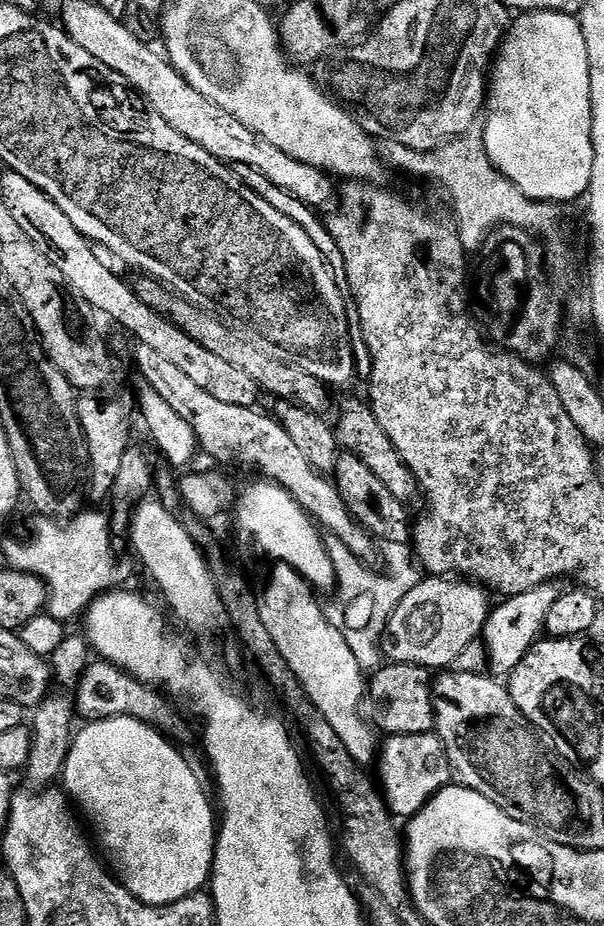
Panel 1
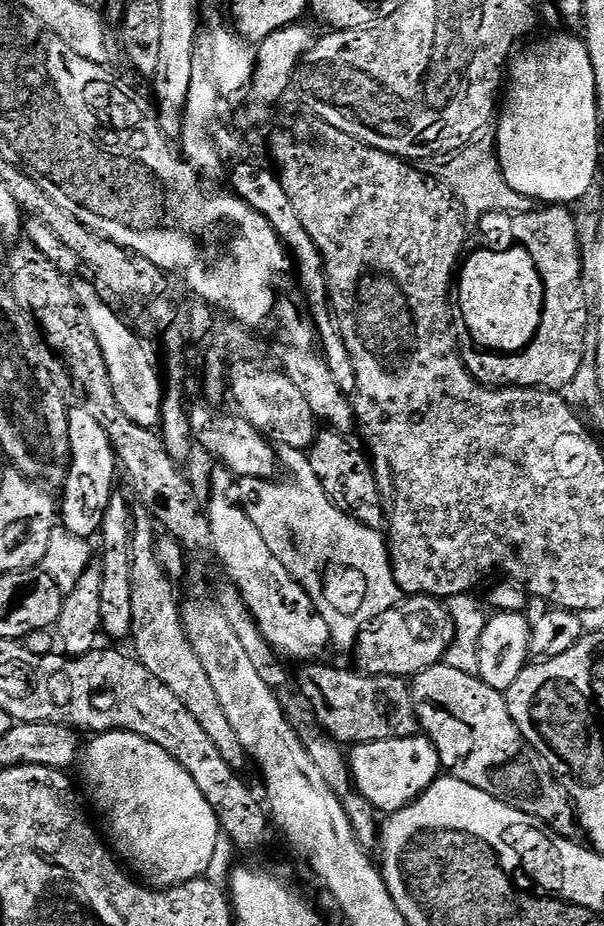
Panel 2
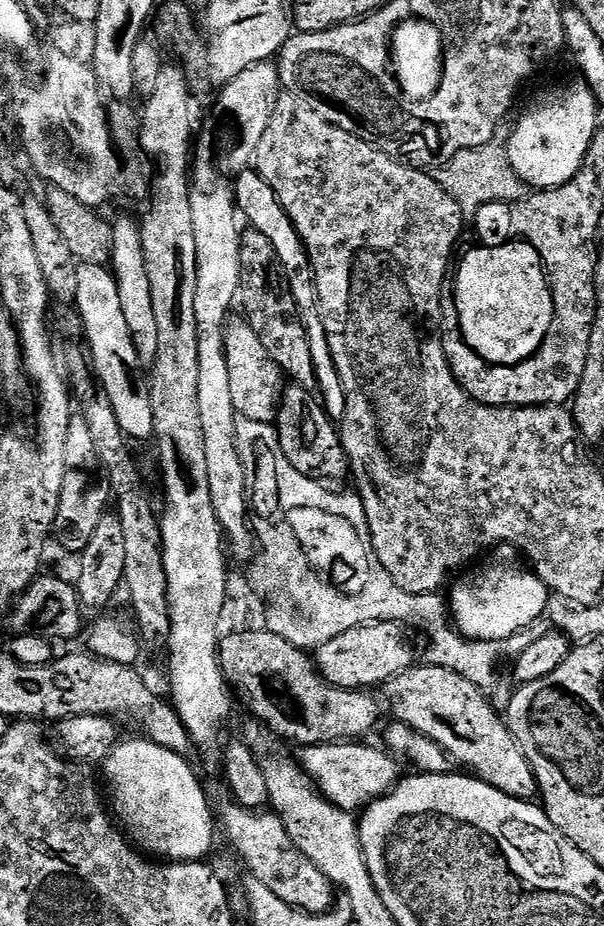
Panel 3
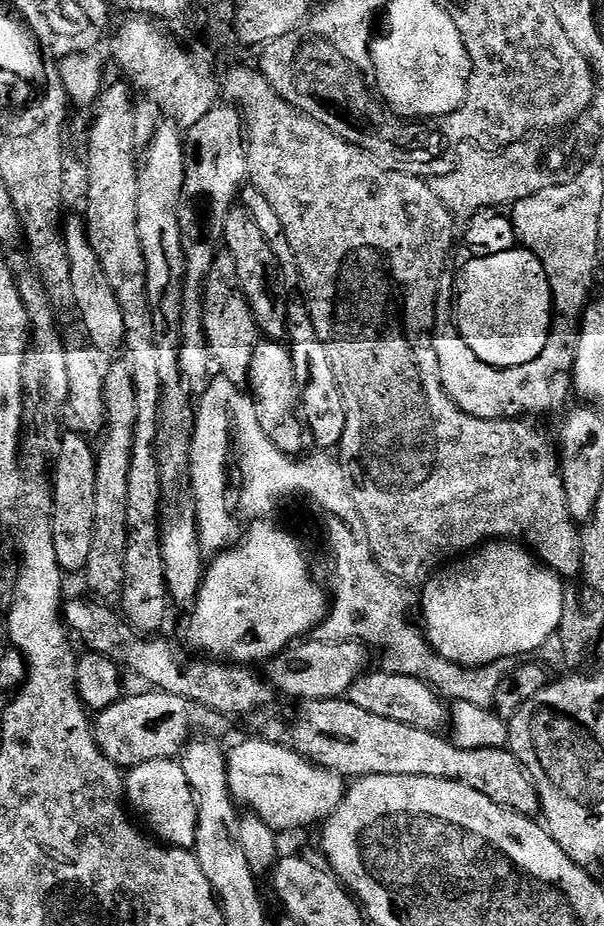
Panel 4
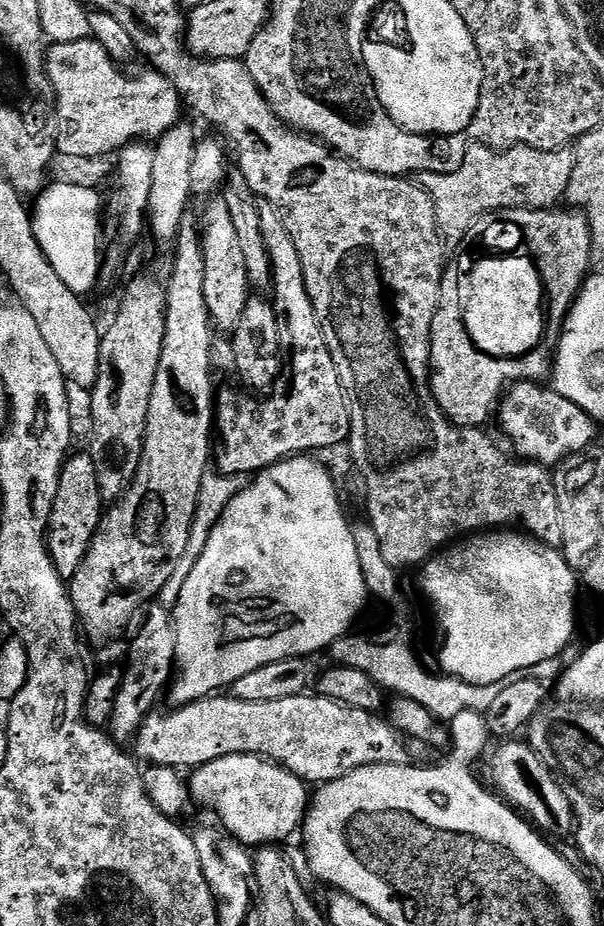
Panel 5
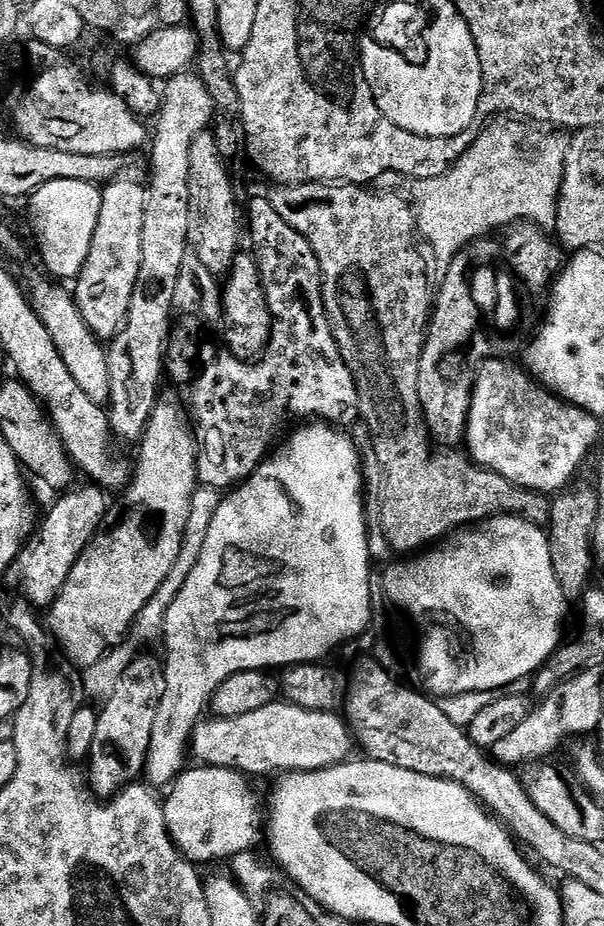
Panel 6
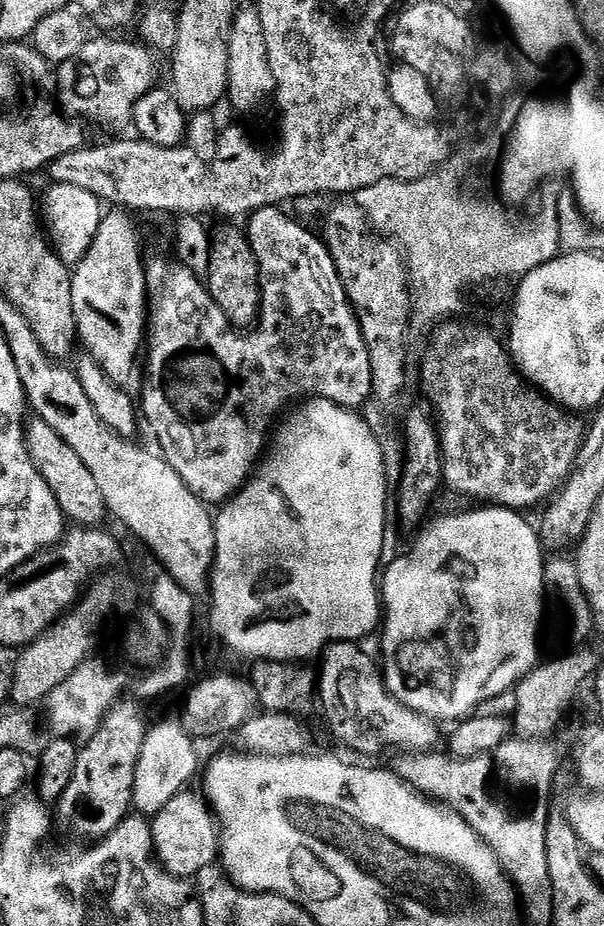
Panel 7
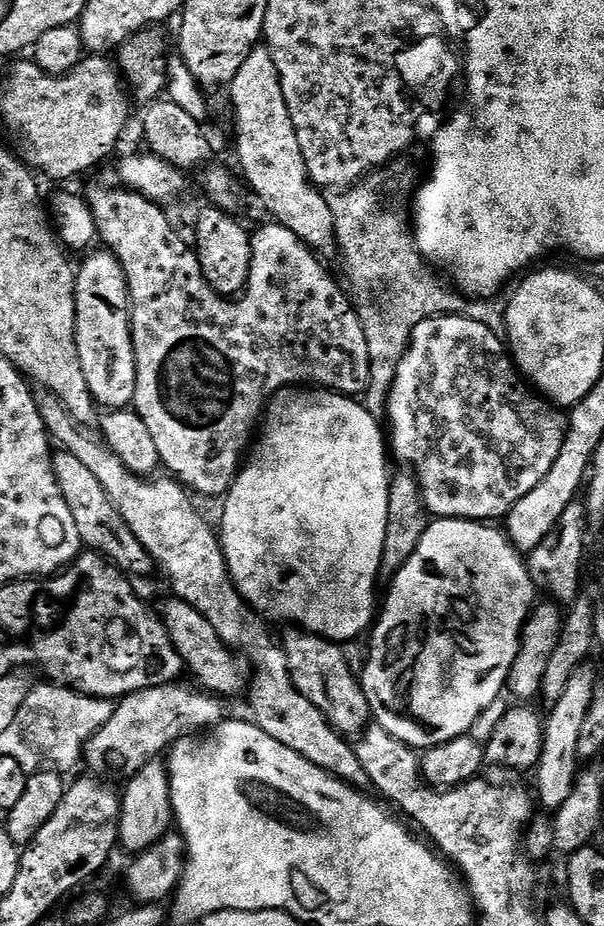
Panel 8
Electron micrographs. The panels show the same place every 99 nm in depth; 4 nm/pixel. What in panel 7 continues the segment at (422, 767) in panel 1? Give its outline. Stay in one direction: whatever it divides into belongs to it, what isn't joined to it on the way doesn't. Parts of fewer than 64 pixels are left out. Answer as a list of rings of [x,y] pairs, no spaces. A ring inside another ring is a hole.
[[[192,790],[179,792],[174,798],[170,798],[170,802],[166,802],[166,806],[162,806],[162,810],[158,815],[151,817],[152,826],[152,851],[155,859],[162,865],[164,871],[169,872],[171,876],[177,878],[195,878],[203,867],[217,863],[220,853],[220,838],[222,829],[216,822],[216,817],[209,805],[206,803],[203,795],[195,796]]]

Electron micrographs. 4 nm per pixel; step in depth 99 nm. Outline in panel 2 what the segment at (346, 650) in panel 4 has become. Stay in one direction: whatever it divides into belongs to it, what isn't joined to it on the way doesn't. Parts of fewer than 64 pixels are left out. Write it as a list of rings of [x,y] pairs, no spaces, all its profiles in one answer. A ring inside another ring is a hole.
[[[408,596],[403,602],[377,617],[371,628],[372,632],[361,631],[354,641],[355,667],[365,676],[416,676],[422,670],[441,663],[456,636],[456,626],[448,615],[447,607],[435,596]]]

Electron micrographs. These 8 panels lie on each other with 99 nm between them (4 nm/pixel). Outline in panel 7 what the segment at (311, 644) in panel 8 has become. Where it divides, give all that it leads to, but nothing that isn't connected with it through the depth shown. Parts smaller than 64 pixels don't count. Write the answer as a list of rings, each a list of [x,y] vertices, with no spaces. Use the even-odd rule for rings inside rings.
[[[341,642],[339,644],[329,644],[327,648],[324,649],[322,653],[322,659],[320,668],[318,667],[318,708],[321,708],[324,711],[324,720],[328,723],[328,728],[332,731],[332,736],[340,744],[345,744],[352,752],[357,752],[360,756],[380,756],[383,752],[388,752],[391,748],[400,748],[401,753],[405,752],[431,752],[437,747],[436,743],[440,740],[440,732],[435,723],[431,720],[427,720],[422,714],[418,714],[414,710],[407,708],[405,704],[399,704],[396,699],[392,697],[386,690],[384,685],[384,678],[381,672],[381,669],[378,667],[377,661],[376,664],[367,656],[366,653],[360,649],[361,645],[356,642]]]

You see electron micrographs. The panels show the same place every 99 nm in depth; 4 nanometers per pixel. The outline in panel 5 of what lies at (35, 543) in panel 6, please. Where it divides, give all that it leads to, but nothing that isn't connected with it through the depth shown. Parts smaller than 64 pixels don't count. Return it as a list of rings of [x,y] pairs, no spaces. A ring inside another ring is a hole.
[[[69,455],[60,471],[58,498],[54,498],[54,510],[50,514],[50,531],[48,534],[48,551],[51,552],[56,568],[61,576],[71,578],[82,558],[88,553],[88,547],[100,527],[102,515],[102,497],[96,485],[96,467],[91,455]]]

